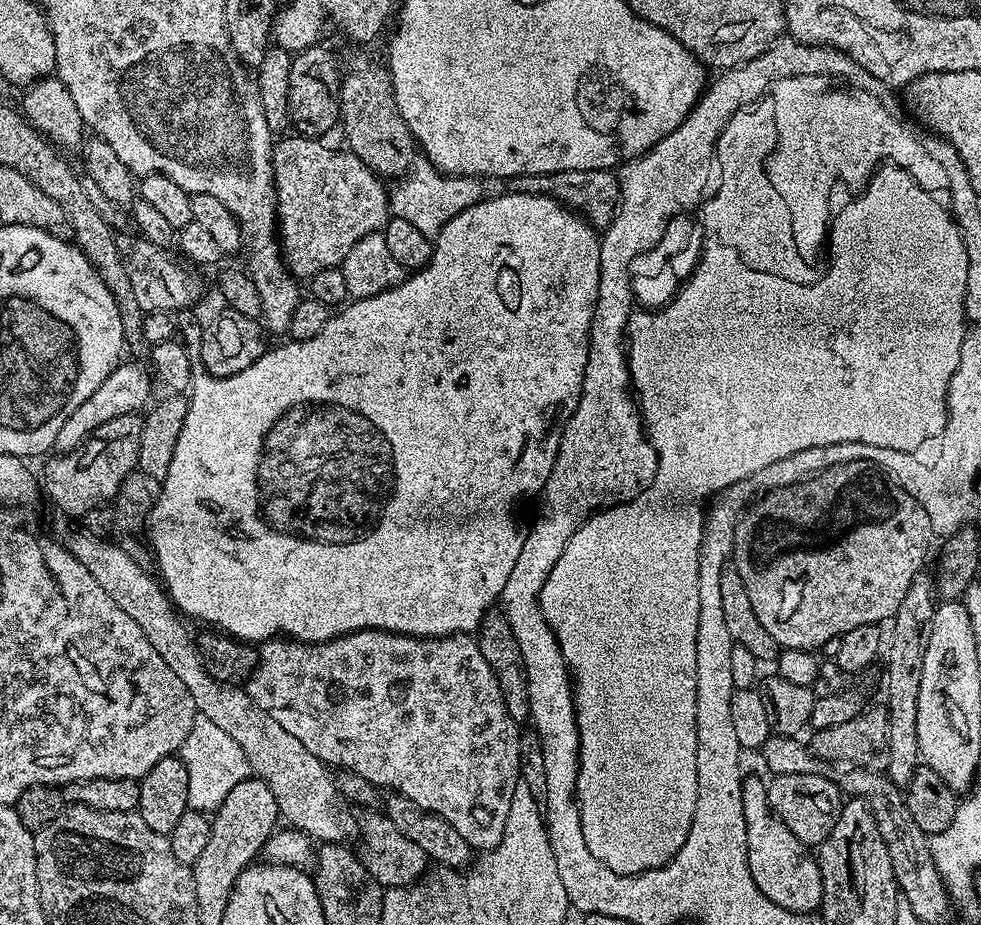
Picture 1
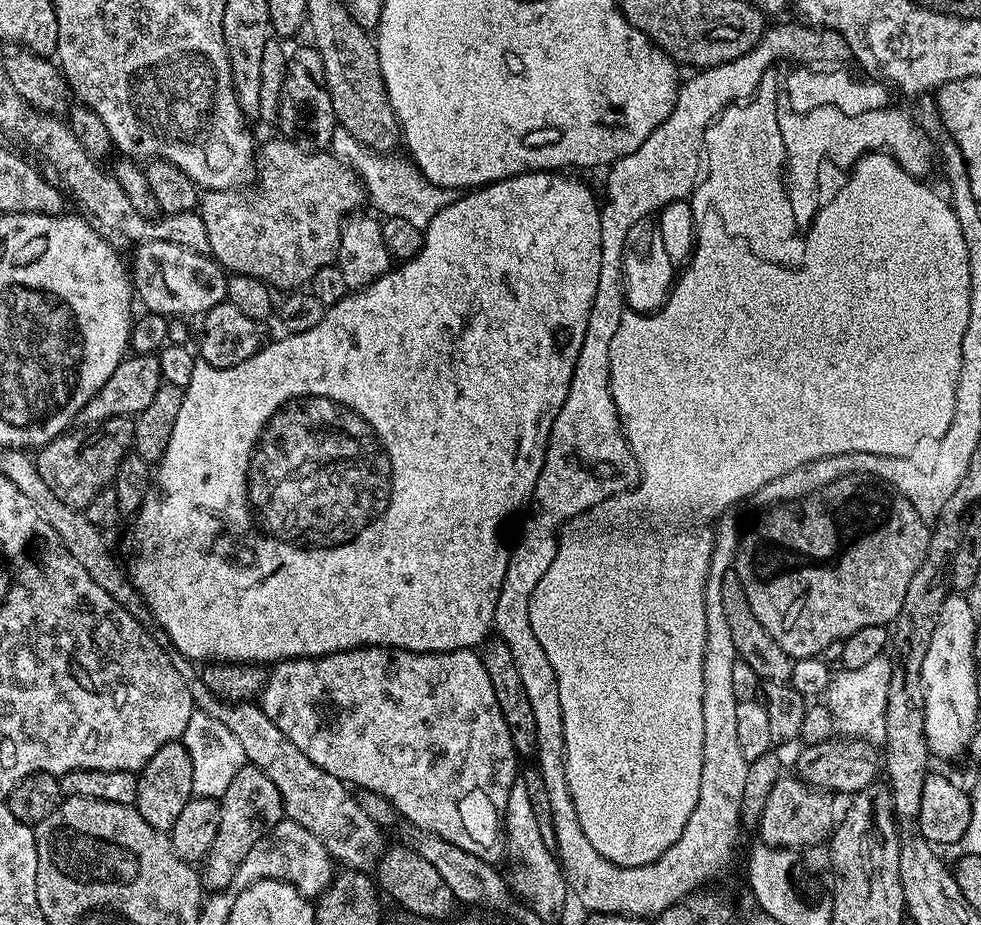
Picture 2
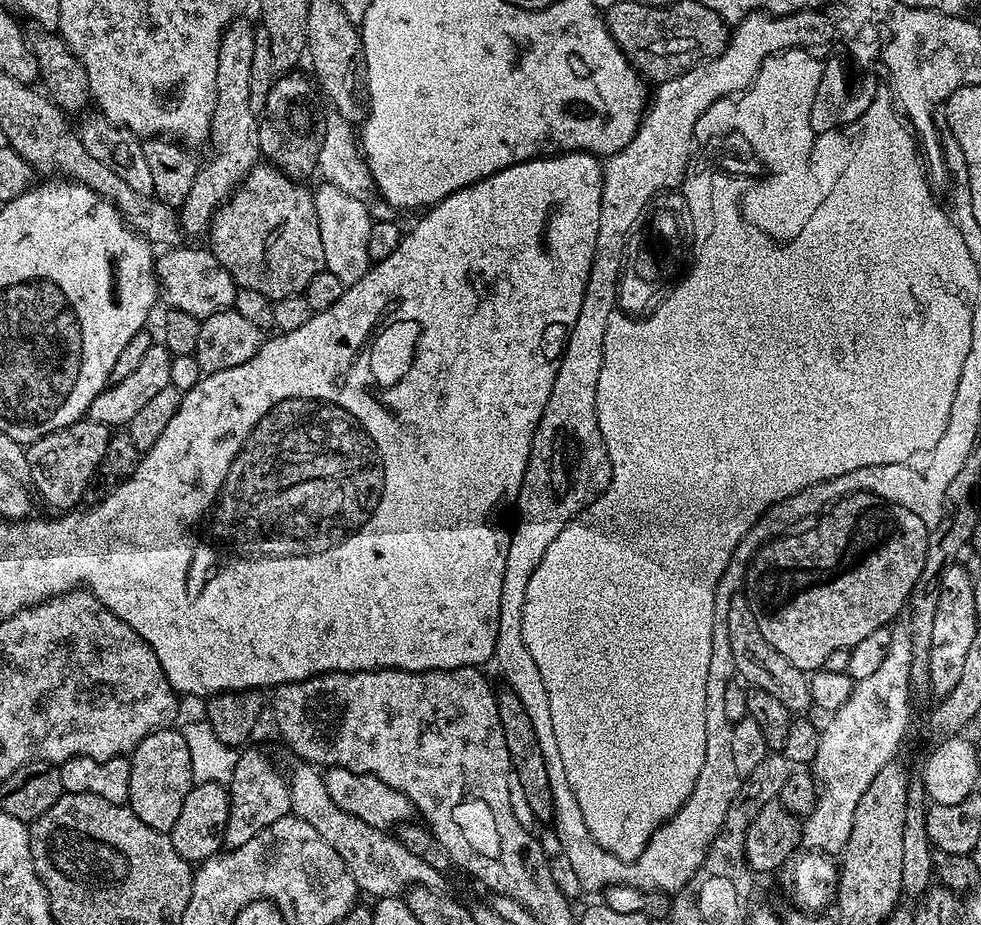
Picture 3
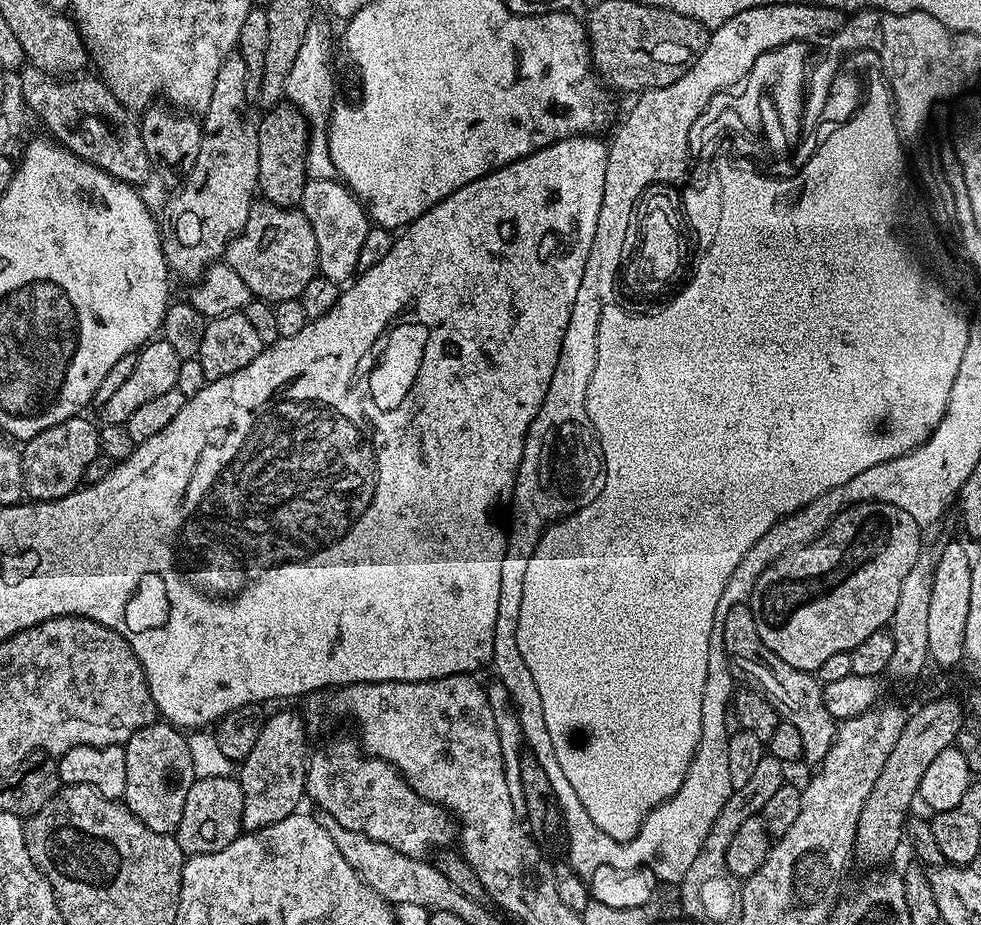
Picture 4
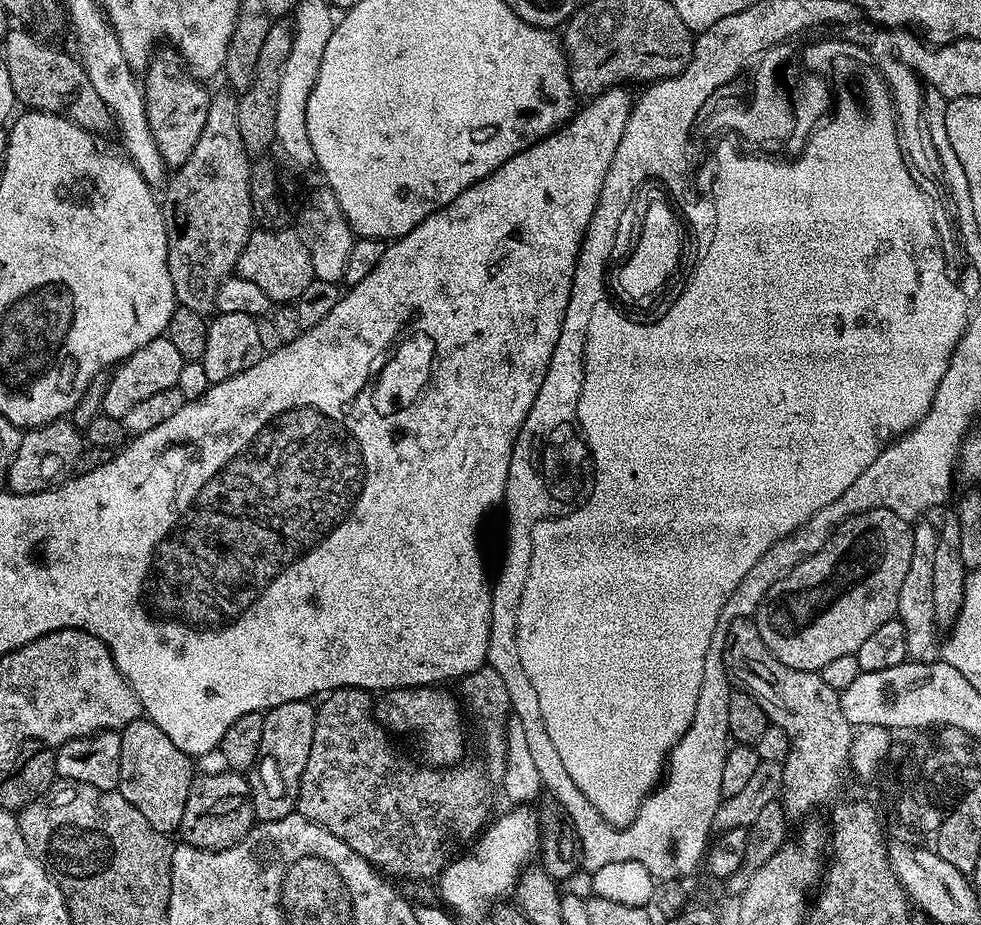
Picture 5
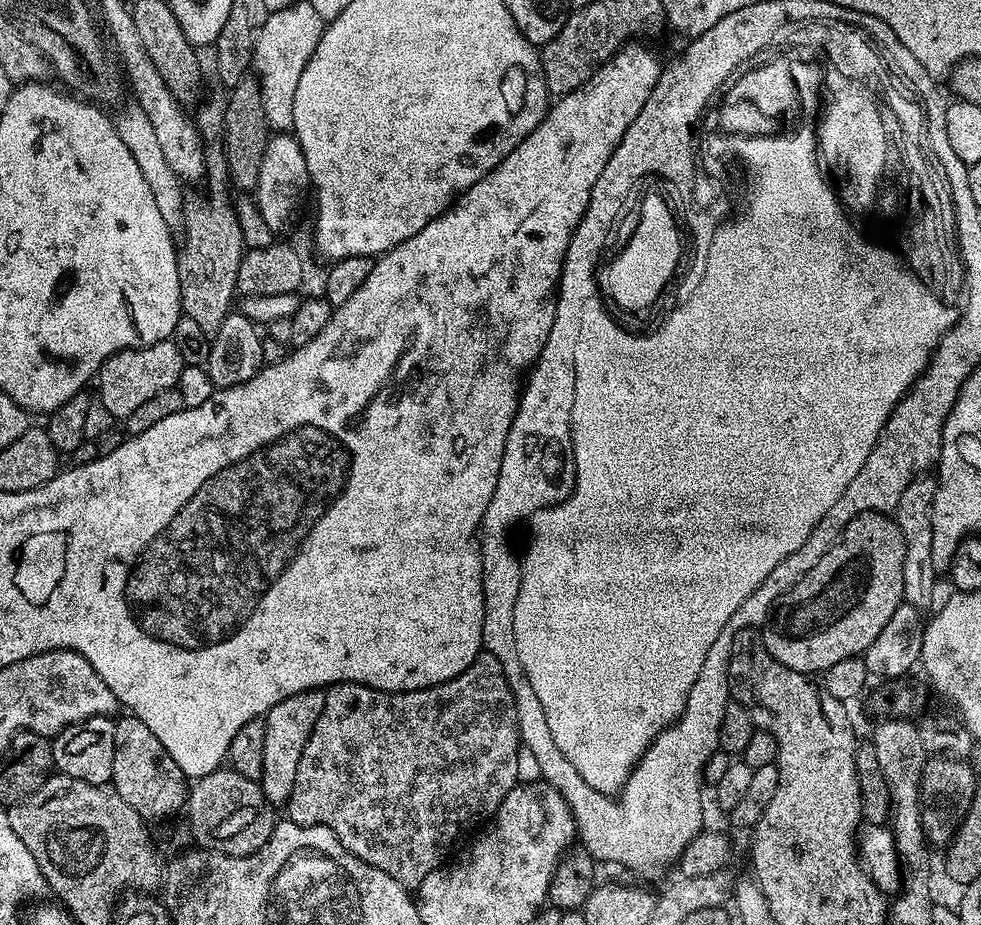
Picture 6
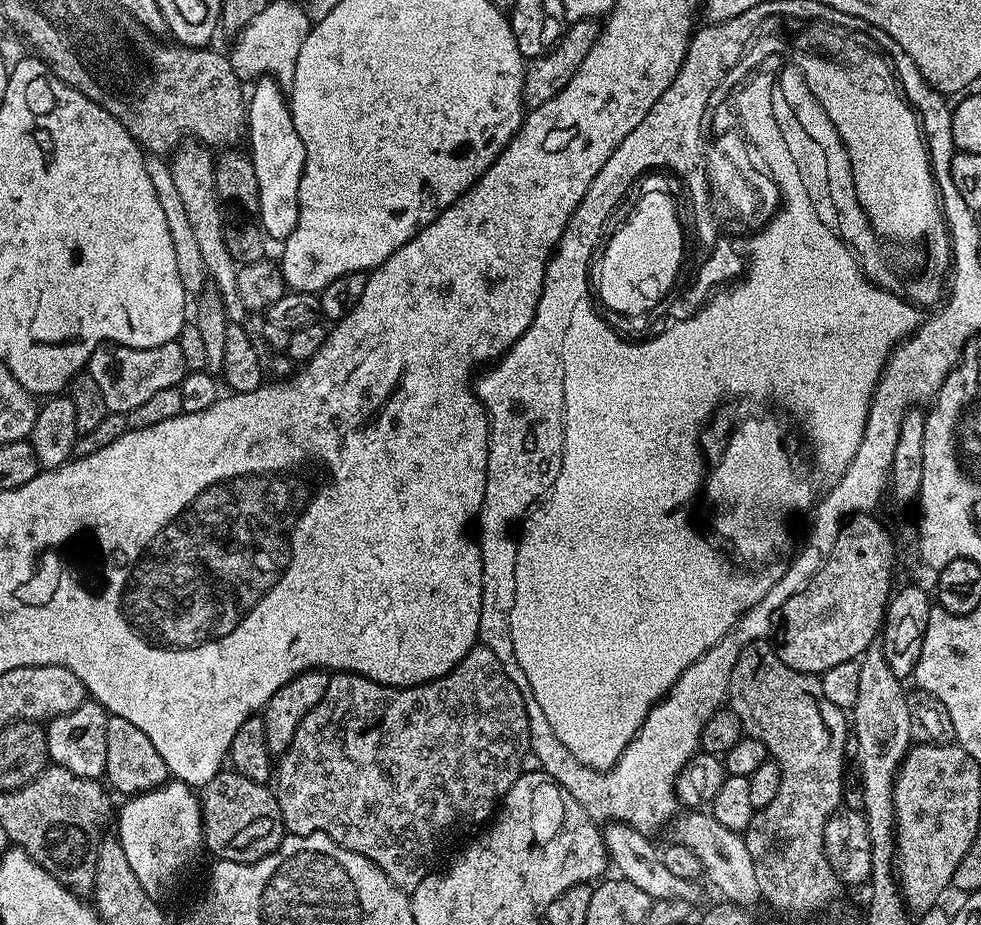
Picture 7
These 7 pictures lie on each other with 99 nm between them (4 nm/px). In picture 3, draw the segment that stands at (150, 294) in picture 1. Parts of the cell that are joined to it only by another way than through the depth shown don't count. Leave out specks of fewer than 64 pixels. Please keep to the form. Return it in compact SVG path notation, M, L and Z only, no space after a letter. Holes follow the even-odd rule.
M172 246L155 257L156 283L158 296L165 300L168 308L186 310L186 314L194 314L201 318L213 316L233 307L238 285L234 278L224 269L222 262L207 247L180 248Z

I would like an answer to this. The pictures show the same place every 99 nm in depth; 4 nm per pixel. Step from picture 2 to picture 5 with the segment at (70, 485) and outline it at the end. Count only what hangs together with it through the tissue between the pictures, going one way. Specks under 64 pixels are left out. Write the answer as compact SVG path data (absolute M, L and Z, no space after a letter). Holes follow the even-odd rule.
M68 418L52 420L48 424L41 424L39 428L27 429L21 435L18 450L8 467L7 491L25 496L59 488L75 473L75 462L85 447L86 440L81 429Z

